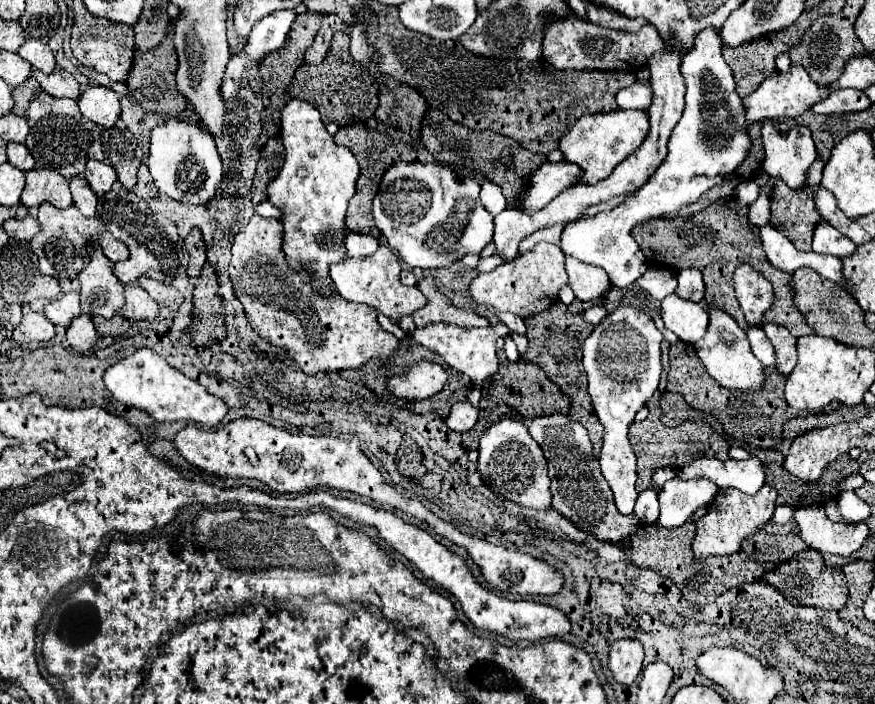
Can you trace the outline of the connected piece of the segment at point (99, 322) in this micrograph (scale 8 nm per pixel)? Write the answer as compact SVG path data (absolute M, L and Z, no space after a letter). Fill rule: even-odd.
M115 314L109 320L95 316L93 318L93 324L95 324L95 330L101 336L121 336L121 334L125 334L129 330L129 322L123 316L119 316L119 314Z

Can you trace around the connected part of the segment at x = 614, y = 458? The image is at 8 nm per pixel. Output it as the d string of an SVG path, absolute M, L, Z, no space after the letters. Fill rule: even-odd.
M621 306L595 326L591 336L583 344L583 366L589 380L589 394L599 422L605 428L603 448L599 454L601 474L609 482L615 504L621 514L633 514L637 490L635 490L635 454L629 442L629 424L637 410L647 404L659 384L661 376L661 332L653 320L635 306Z

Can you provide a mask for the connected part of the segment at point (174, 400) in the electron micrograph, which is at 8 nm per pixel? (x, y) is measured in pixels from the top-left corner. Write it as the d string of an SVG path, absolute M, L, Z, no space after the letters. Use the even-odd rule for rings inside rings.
M139 348L135 354L109 366L103 374L103 382L115 400L125 406L147 412L157 422L193 420L205 426L215 426L227 414L227 404L221 398L209 394L201 384L171 368L165 358L161 358L149 348Z

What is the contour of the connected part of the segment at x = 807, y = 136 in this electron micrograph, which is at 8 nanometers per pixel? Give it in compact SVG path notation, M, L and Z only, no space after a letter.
M763 120L761 136L765 148L763 170L773 178L781 176L787 186L799 188L817 156L809 128L795 124L791 130L779 132L773 120Z

